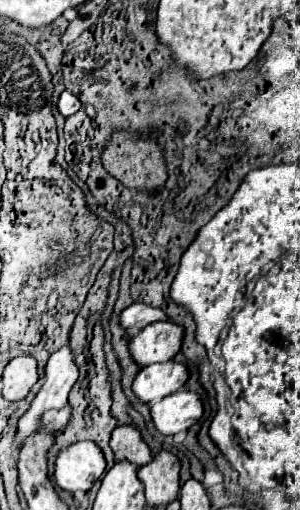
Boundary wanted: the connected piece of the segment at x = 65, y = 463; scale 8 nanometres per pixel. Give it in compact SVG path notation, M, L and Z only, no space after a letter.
M77 442L55 458L55 484L71 494L87 492L105 470L105 458L95 442Z

